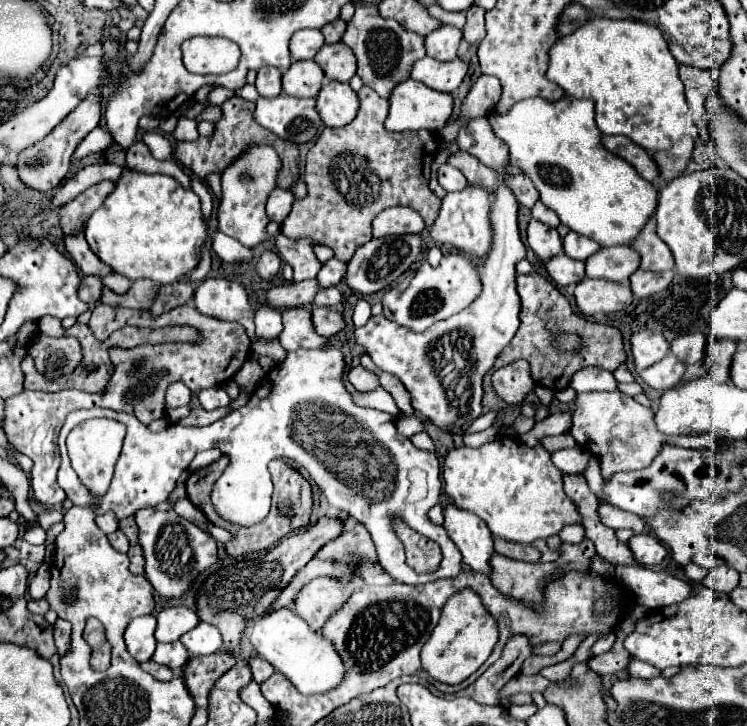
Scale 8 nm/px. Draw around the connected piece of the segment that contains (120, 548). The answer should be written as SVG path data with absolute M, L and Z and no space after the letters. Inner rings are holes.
M113 532L113 534L109 534L107 536L109 538L109 544L117 550L117 552L127 552L127 548L129 548L129 544L127 544L127 538L123 536L123 532Z

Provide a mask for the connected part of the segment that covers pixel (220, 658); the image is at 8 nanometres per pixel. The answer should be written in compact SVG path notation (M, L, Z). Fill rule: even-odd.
M221 650L211 656L193 656L189 664L183 668L183 678L187 680L187 686L191 688L191 694L195 696L195 704L207 710L209 704L209 692L217 678L221 678L233 664L237 656L231 656L229 652Z

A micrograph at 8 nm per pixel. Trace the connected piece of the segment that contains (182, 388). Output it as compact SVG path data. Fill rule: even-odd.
M171 384L165 392L165 406L167 408L187 406L189 400L191 400L191 390L185 384Z

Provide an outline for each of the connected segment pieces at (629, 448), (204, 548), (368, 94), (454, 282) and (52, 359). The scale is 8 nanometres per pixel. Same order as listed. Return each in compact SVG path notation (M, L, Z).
M613 390L613 392L583 392L575 398L573 412L573 438L577 444L601 460L601 476L609 480L617 472L639 470L655 460L665 444L681 448L713 448L715 440L709 434L703 436L667 436L655 428L651 408L641 406L631 396Z
M143 508L135 514L135 522L139 528L139 546L143 548L145 556L145 578L167 600L183 598L193 580L217 562L215 538L207 530L201 530L197 524L187 522L173 510L159 512Z
M363 86L359 92L359 114L357 118L341 128L325 128L319 140L311 146L305 164L305 182L307 196L303 200L295 200L289 216L281 224L281 232L291 238L311 236L315 244L325 244L333 248L339 260L351 260L353 252L371 240L371 222L373 218L391 206L409 206L421 214L427 226L431 226L439 214L441 200L429 188L429 168L423 166L423 140L417 132L389 132L383 122L387 118L389 102L377 96L371 88Z
M451 250L447 252L439 266L429 266L429 262L421 262L415 272L413 278L403 286L393 286L389 292L385 292L383 296L383 314L389 320L395 320L397 324L411 328L415 332L423 332L425 328L429 328L433 322L437 320L445 320L457 312L461 312L463 308L467 308L479 294L481 294L481 280L479 274L475 270L473 260L459 250Z
M37 332L29 344L29 354L35 360L35 368L39 374L45 378L59 378L71 374L83 354L81 354L81 344L77 338L71 336L61 336L61 338L51 338L41 332Z

